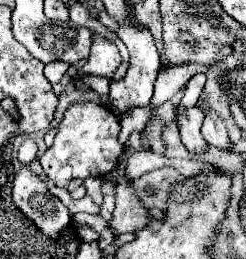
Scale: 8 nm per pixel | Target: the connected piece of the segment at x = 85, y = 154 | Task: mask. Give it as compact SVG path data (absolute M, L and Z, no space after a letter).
M74 103L66 109L64 119L58 125L54 145L40 155L40 165L44 175L56 187L68 187L72 179L86 177L104 177L118 167L118 159L124 153L124 147L118 141L120 119L98 103Z

